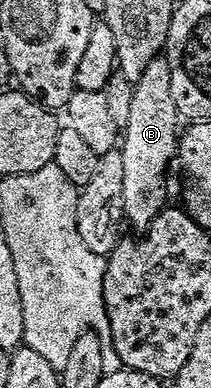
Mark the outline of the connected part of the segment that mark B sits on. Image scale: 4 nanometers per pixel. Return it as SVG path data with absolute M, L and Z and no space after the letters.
M161 56L148 65L146 72L134 83L130 103L130 120L122 129L118 149L122 156L122 200L127 225L143 232L162 212L168 198L168 169L174 166L178 154L181 115L176 113L174 96L170 92L170 64Z

